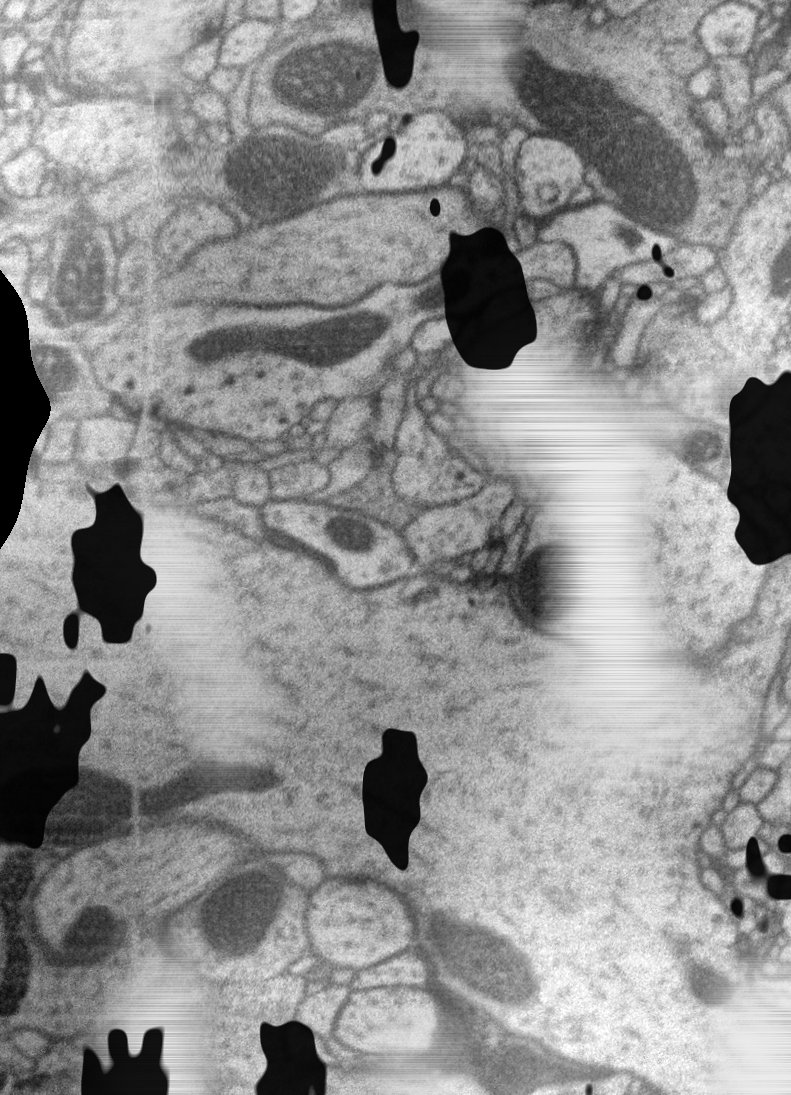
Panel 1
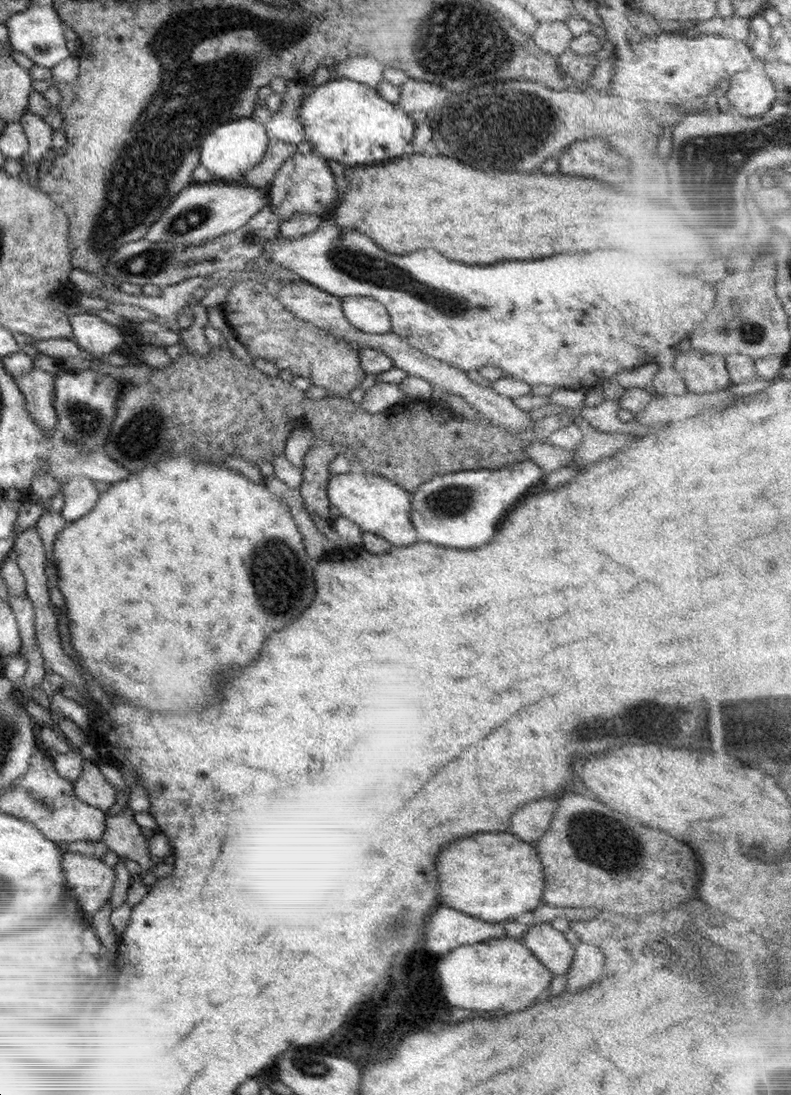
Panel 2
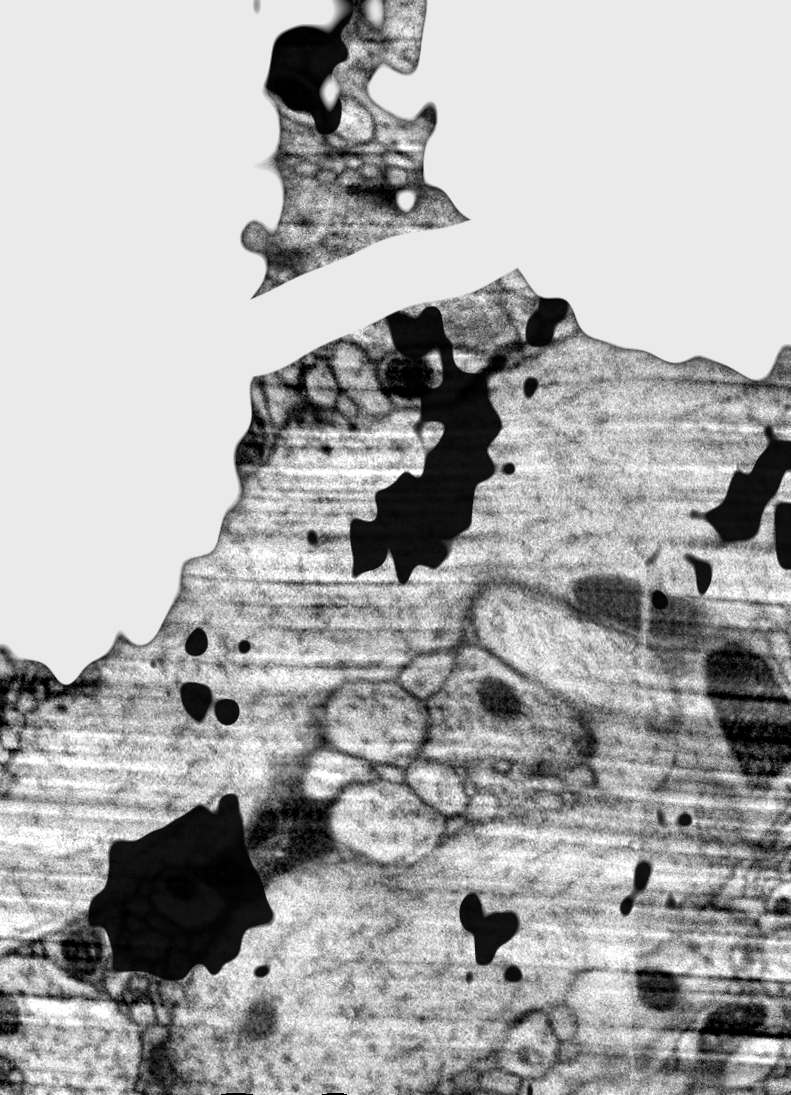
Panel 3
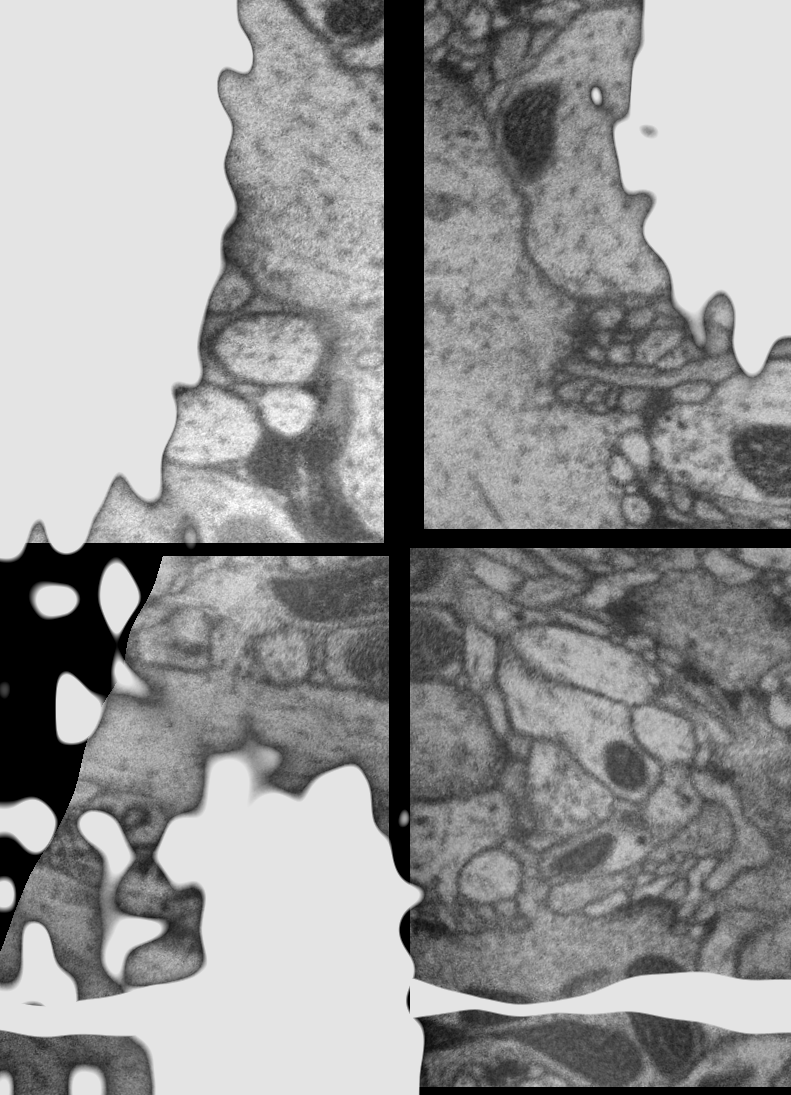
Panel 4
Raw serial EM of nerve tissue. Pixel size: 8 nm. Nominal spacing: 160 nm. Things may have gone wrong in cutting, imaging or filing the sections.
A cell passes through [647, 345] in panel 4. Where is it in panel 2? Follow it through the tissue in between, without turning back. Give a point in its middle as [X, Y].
[89, 787]

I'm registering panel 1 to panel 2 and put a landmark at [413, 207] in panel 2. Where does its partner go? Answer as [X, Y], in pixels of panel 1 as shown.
[379, 241]

